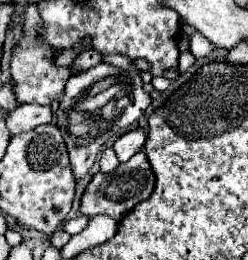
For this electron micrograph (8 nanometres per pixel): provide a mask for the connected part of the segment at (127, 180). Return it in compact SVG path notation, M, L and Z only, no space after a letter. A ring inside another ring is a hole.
M143 151L135 153L127 163L121 163L113 177L111 173L97 173L91 183L87 185L83 199L81 199L81 213L87 217L95 217L95 215L109 215L117 221L121 221L129 209L133 209L137 203L145 201L145 197L149 197L153 193L155 187L155 177L153 177L153 169L151 163L147 159L147 155Z

